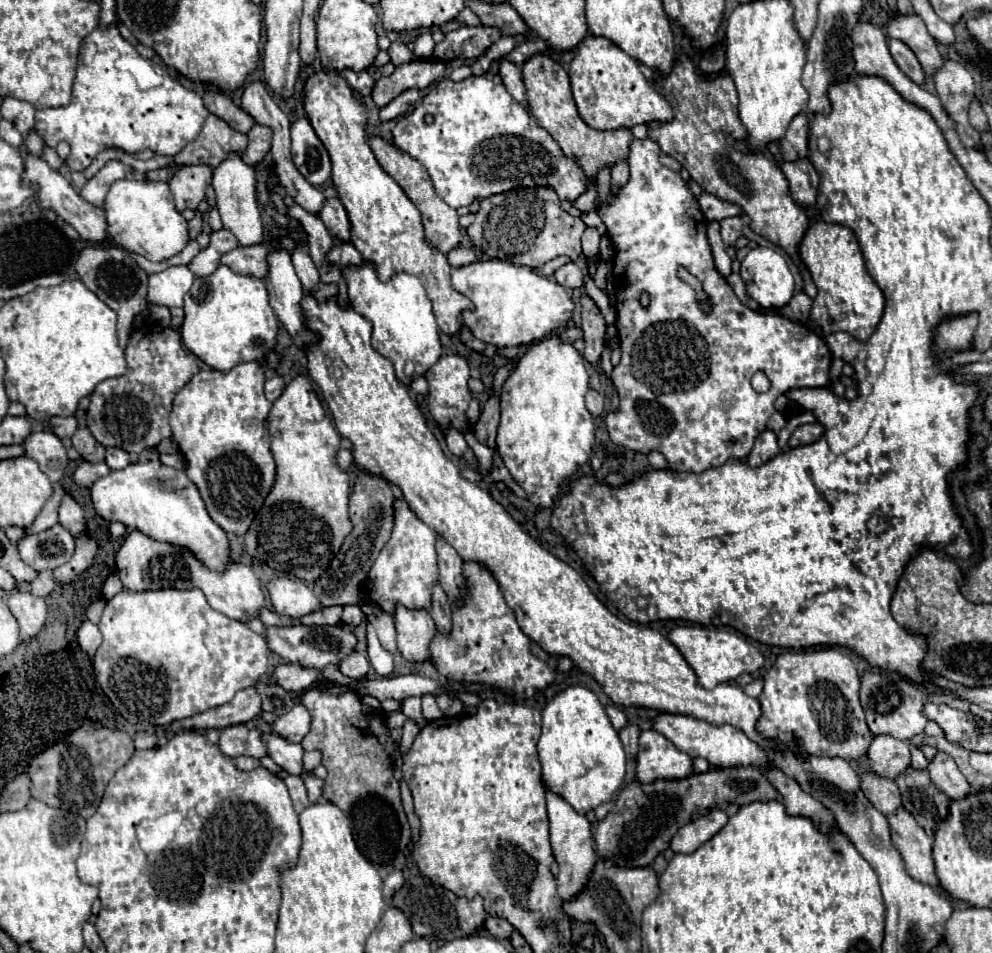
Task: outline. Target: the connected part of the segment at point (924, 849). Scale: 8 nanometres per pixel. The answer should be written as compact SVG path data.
M900 807L896 813L888 815L892 845L900 851L906 873L926 885L936 885L934 861L932 861L932 837L916 823L910 811Z

